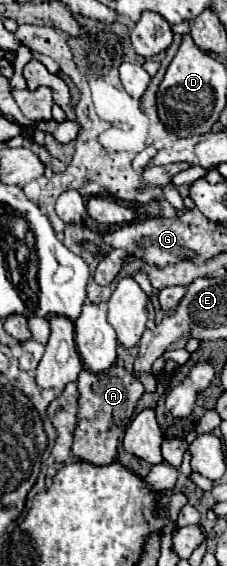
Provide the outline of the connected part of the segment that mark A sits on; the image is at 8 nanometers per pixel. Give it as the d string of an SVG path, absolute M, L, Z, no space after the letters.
M112 365L102 373L84 369L78 375L78 391L78 427L74 431L72 453L76 459L92 465L110 465L118 457L118 445L122 443L124 431L134 413L134 401L144 393L144 385L122 365Z

